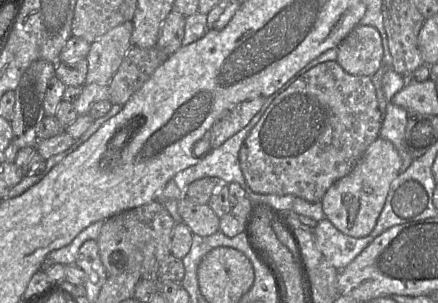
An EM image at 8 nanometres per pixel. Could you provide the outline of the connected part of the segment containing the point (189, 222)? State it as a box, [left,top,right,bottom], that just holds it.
[178,198,220,236]

